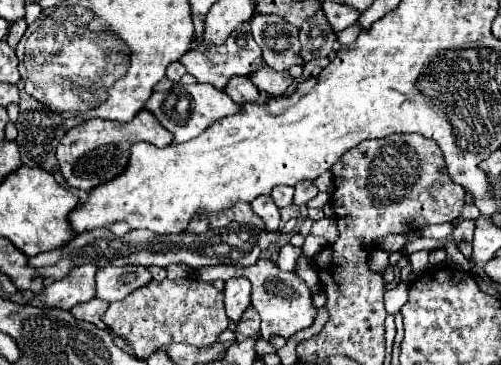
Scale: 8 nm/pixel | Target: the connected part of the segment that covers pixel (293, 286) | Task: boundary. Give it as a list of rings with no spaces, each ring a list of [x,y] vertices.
[[[258,260],[254,266],[248,267],[204,266],[196,274],[202,282],[214,282],[218,279],[226,282],[240,276],[252,282],[252,306],[258,310],[262,318],[262,338],[270,336],[290,338],[294,332],[308,328],[316,318],[316,306],[312,304],[310,288],[294,272],[280,270],[272,260]]]

